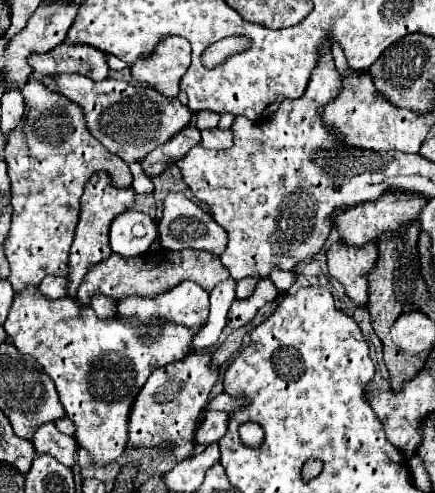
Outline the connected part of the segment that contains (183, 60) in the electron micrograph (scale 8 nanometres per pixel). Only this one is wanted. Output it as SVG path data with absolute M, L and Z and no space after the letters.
M180 36L162 38L150 56L130 66L132 78L164 96L178 96L180 80L190 66L190 44Z

